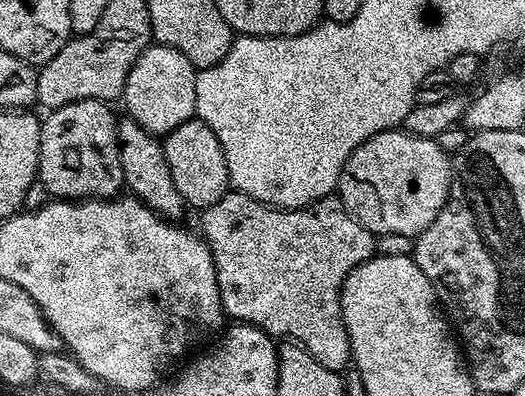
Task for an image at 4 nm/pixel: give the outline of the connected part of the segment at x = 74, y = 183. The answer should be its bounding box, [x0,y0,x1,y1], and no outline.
[37,101,124,199]

